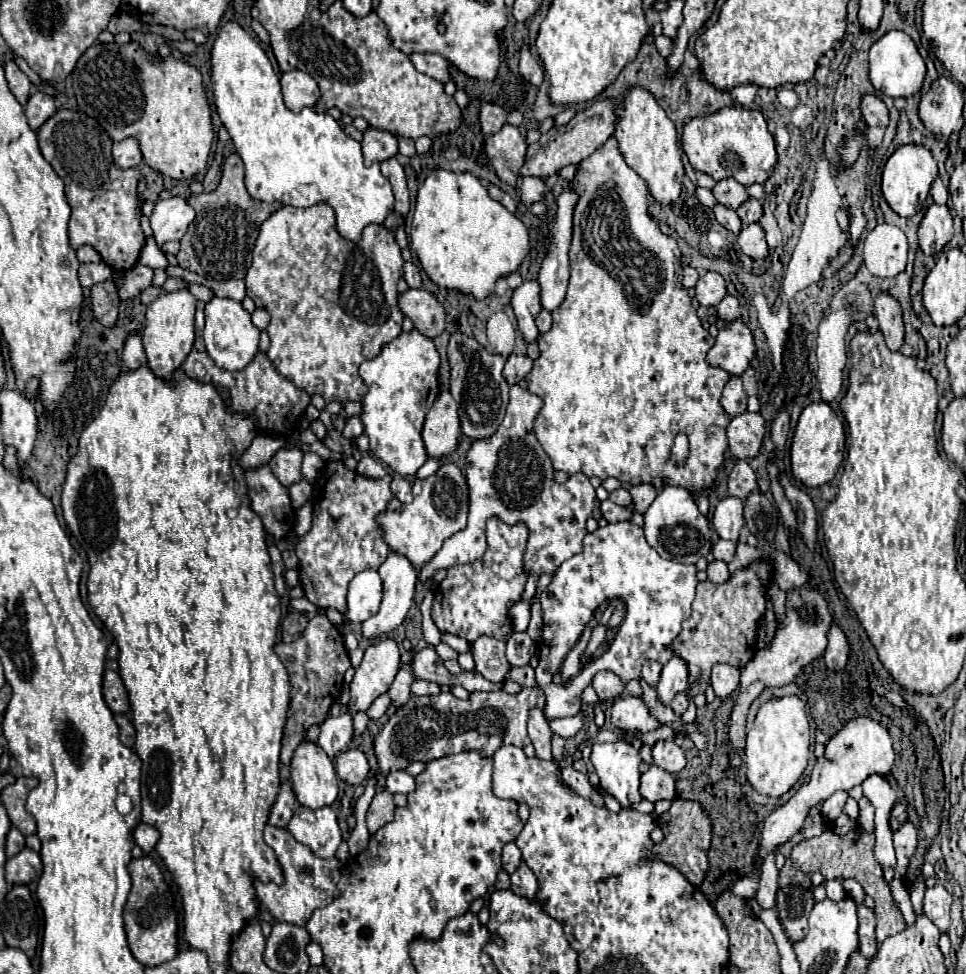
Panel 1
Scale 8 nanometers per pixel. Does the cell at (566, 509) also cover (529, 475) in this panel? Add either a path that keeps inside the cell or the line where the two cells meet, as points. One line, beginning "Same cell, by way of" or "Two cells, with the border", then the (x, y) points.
Same cell, by way of (565, 510), (543, 511)

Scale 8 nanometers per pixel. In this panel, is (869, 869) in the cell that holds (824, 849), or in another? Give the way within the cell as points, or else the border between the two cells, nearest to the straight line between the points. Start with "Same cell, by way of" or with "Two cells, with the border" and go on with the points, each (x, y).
Same cell, by way of (844, 847)

